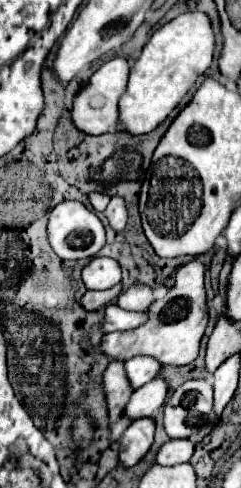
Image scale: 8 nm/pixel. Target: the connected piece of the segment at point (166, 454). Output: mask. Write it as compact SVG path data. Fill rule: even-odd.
M188 439L168 441L156 453L156 463L158 465L178 465L178 463L186 463L186 461L190 461L192 453L194 453L194 445Z

